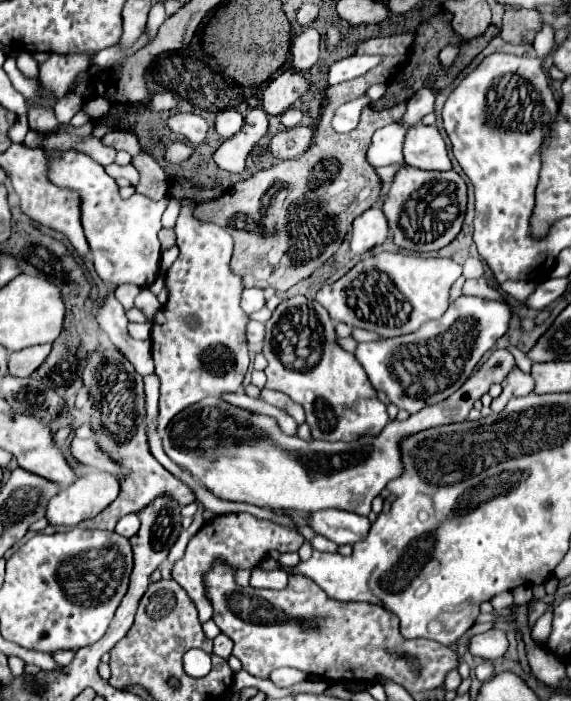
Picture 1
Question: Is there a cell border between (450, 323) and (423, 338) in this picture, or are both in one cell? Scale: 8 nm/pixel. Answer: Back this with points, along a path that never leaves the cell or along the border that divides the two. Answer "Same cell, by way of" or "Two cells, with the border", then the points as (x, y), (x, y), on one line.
Same cell, by way of (436, 330)

